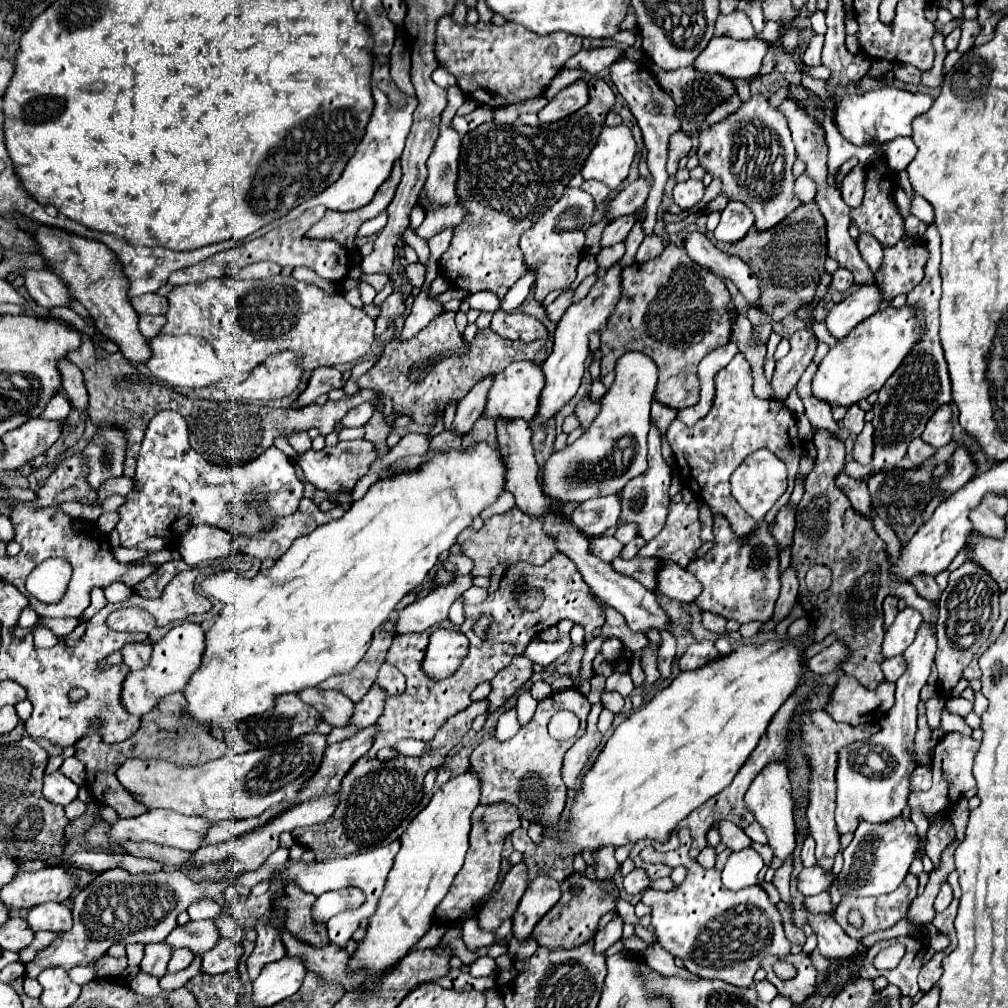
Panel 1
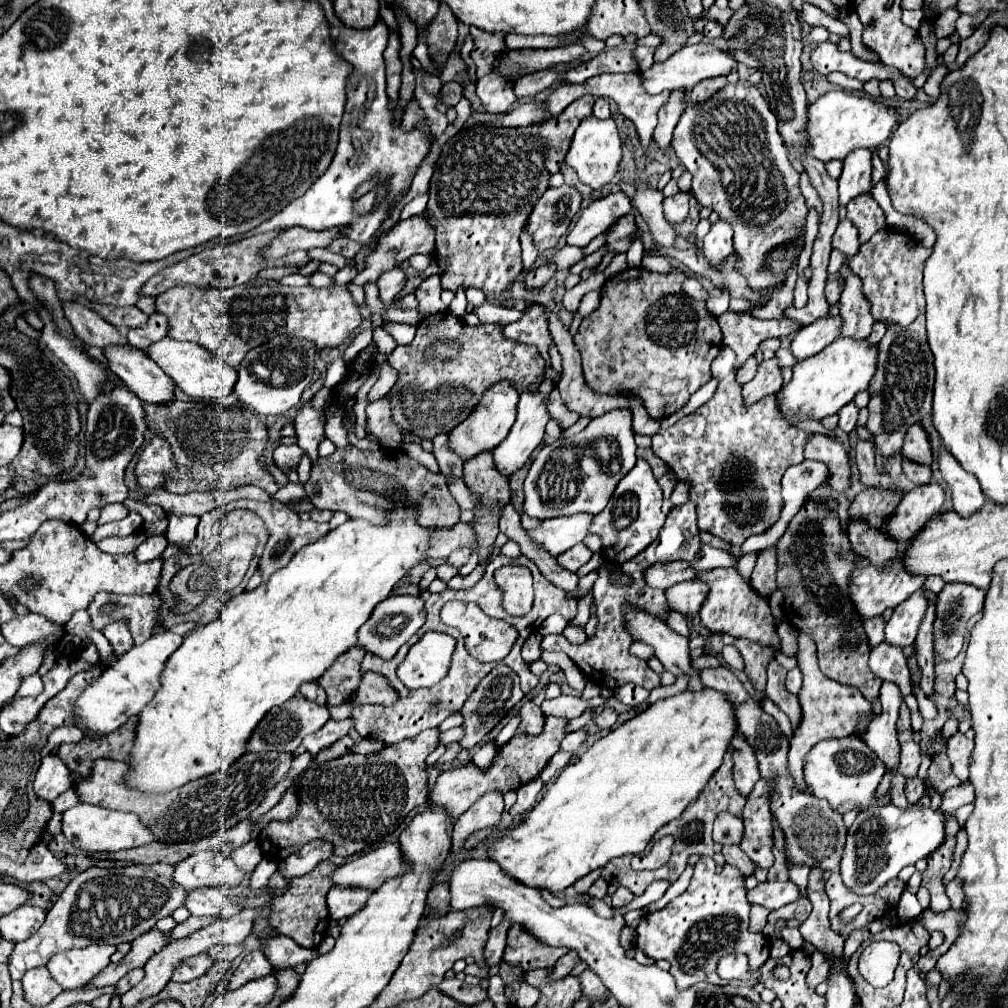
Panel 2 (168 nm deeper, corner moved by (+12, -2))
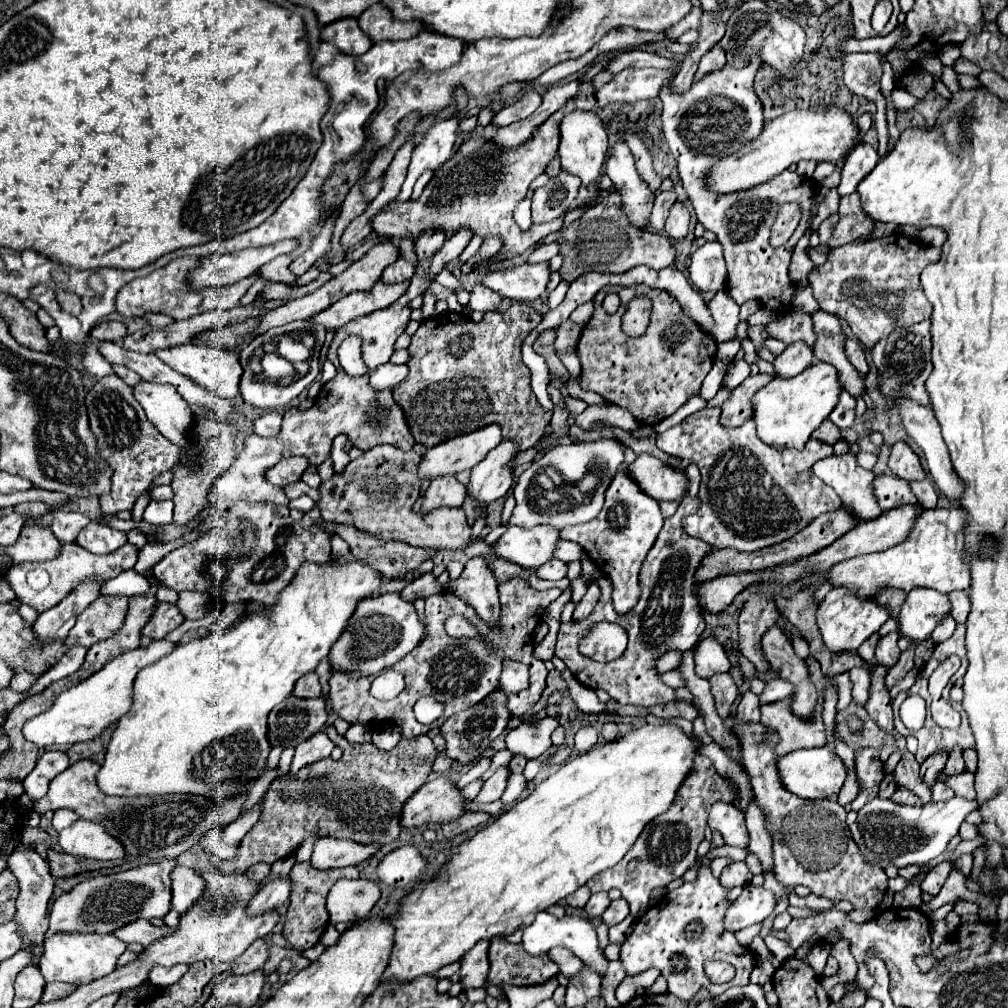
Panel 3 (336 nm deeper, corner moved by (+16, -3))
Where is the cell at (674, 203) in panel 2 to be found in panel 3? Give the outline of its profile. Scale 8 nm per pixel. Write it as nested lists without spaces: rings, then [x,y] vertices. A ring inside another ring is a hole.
[[[674,202],[674,206],[670,208],[670,214],[666,218],[666,226],[664,226],[664,234],[668,238],[674,238],[674,240],[682,240],[688,232],[688,220],[690,220],[690,214],[688,214],[688,208],[682,204],[682,202]]]

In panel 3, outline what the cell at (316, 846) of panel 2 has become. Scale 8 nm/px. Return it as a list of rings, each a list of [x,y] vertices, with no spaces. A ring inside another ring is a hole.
[[[318,838],[312,848],[312,858],[310,864],[318,870],[328,870],[328,868],[342,868],[350,864],[360,864],[366,858],[370,858],[380,846],[378,844],[356,844],[352,840],[340,840],[340,838]]]

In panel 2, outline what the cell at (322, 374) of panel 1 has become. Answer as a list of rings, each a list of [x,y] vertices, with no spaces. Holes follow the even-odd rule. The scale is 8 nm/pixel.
[[[436,313],[418,323],[416,339],[410,345],[396,347],[388,363],[398,371],[398,381],[388,393],[392,405],[394,421],[408,433],[418,435],[420,439],[434,439],[440,433],[450,433],[460,425],[480,403],[484,391],[498,381],[510,381],[518,393],[534,391],[544,377],[544,359],[532,345],[522,345],[512,339],[506,339],[500,323],[470,327],[464,325],[464,319],[456,319],[452,313]]]

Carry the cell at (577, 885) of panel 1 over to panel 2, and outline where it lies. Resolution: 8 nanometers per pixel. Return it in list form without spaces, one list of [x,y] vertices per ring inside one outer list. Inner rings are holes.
[[[510,927],[502,961],[508,965],[522,967],[522,971],[530,971],[530,969],[554,967],[554,963],[566,953],[568,951],[560,947],[552,949],[552,947],[538,945],[536,939],[528,939],[528,935],[520,931],[520,927]]]

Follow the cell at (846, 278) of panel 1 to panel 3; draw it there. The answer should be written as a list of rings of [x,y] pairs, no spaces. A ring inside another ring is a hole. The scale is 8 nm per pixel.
[[[890,234],[880,240],[850,242],[832,248],[828,260],[810,272],[808,282],[820,308],[844,318],[850,324],[852,334],[870,350],[880,338],[896,328],[912,326],[930,318],[932,306],[922,292],[918,276],[924,266],[938,258],[940,248],[926,246],[908,236]]]

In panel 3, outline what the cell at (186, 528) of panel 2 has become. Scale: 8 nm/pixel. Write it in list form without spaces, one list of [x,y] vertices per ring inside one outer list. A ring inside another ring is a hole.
[[[152,500],[144,510],[144,520],[150,524],[170,524],[172,522],[172,500],[164,500],[164,502]]]

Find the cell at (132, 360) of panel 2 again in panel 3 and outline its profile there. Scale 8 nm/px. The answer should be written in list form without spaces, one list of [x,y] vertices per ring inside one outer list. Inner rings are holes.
[[[140,380],[132,386],[136,400],[146,412],[146,418],[168,438],[172,444],[186,446],[186,430],[192,424],[192,410],[186,400],[170,384],[152,384]]]

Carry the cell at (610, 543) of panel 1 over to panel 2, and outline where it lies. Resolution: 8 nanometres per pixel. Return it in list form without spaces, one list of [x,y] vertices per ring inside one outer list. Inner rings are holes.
[[[578,543],[576,547],[572,547],[572,549],[568,549],[566,553],[558,555],[558,557],[556,557],[556,563],[558,563],[562,569],[574,573],[574,571],[578,571],[578,567],[582,567],[590,557],[592,557],[592,551],[590,551],[588,547],[582,547],[582,543]]]

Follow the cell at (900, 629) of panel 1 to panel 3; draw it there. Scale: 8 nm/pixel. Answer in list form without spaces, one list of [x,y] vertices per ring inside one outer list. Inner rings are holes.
[[[914,588],[908,592],[900,616],[898,616],[898,632],[912,642],[926,640],[936,622],[950,612],[952,606],[946,594],[940,594],[930,588]]]

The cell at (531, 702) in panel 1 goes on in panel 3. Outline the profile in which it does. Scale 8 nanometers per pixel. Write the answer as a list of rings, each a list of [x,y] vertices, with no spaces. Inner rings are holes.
[[[482,756],[480,760],[476,760],[474,764],[472,764],[472,768],[458,780],[458,788],[464,788],[466,784],[470,784],[472,780],[476,780],[476,778],[480,778],[486,770],[490,768],[490,758],[486,758],[486,756]]]

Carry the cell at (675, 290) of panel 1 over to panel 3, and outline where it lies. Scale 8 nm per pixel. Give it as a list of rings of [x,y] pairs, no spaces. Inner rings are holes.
[[[646,284],[636,286],[608,286],[602,288],[594,298],[594,314],[582,328],[576,354],[582,364],[580,388],[604,396],[606,402],[626,408],[640,424],[656,426],[664,418],[672,416],[690,396],[698,394],[706,374],[710,372],[716,358],[716,340],[702,332],[702,328],[688,316],[684,316],[680,304],[670,292],[648,288]],[[606,292],[620,296],[620,308],[616,314],[606,314],[602,300]],[[636,296],[650,296],[652,314],[644,336],[632,338],[622,330],[622,316],[626,306]]]

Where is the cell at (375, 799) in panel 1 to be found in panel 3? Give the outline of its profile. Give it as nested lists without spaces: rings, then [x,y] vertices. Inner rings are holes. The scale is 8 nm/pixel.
[[[336,734],[334,744],[344,750],[338,762],[324,758],[304,766],[298,774],[286,774],[270,784],[260,820],[240,842],[238,856],[222,864],[225,874],[237,876],[252,864],[272,864],[288,858],[314,834],[380,846],[400,836],[404,800],[414,796],[432,772],[432,762],[436,758],[432,738],[424,734],[412,740],[400,740],[392,750],[380,750],[374,744],[348,744]]]

